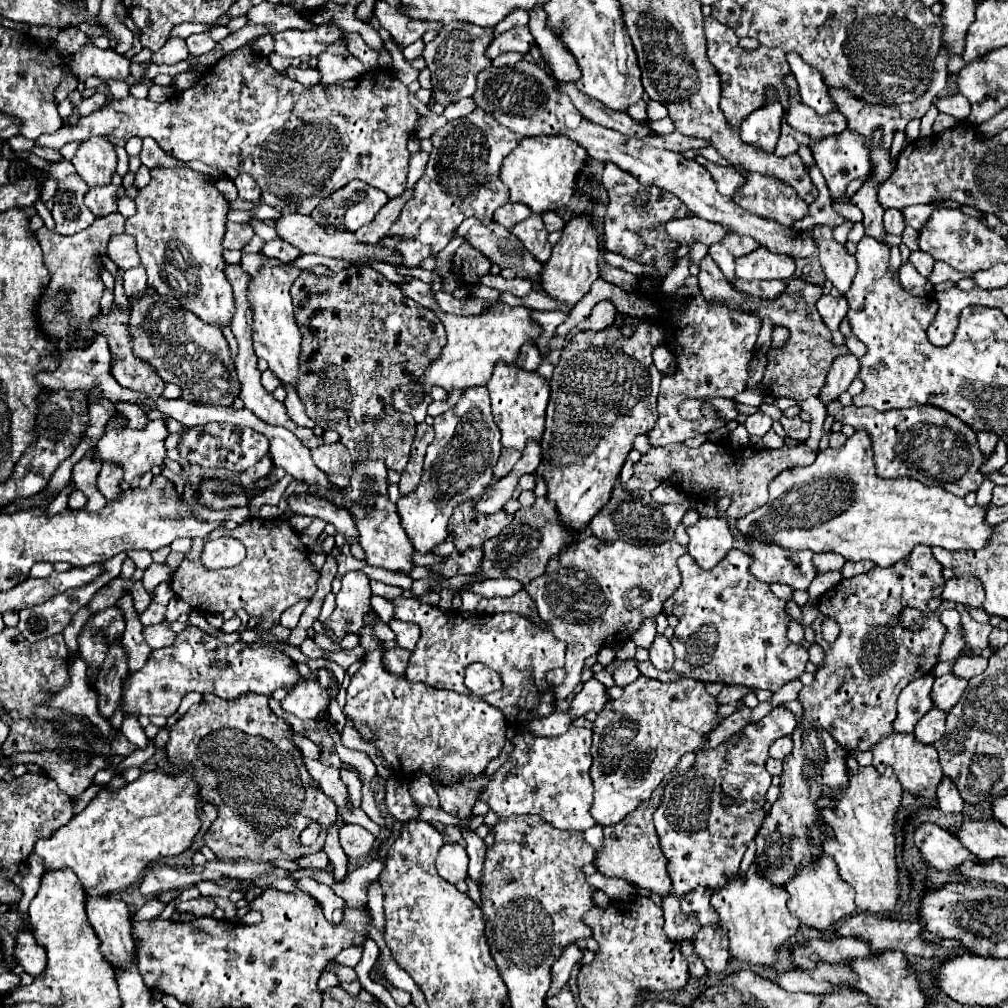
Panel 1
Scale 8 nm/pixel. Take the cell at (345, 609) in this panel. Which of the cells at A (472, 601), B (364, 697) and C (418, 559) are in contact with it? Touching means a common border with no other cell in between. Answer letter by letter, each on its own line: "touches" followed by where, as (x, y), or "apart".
A: apart
B: touches (364, 621)
C: apart

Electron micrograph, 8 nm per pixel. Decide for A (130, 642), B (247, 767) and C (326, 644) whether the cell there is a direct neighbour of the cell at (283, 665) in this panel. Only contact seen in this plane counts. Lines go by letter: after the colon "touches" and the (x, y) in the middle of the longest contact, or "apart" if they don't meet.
A: touches (143, 664)
B: touches (234, 697)
C: apart

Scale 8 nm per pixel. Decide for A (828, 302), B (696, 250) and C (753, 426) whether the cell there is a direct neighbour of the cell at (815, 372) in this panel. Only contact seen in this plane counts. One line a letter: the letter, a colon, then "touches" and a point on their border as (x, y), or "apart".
A: touches (819, 314)
B: touches (698, 263)
C: apart

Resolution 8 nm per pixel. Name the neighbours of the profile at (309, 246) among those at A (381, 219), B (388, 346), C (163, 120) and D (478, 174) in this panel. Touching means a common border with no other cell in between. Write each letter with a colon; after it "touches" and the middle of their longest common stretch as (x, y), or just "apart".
A: touches (364, 242)
B: touches (359, 264)
C: touches (297, 213)
D: touches (401, 255)

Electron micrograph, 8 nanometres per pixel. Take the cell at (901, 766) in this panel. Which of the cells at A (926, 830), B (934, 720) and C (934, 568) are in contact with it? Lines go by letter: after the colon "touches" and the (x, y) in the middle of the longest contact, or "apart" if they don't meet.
A: apart
B: touches (920, 741)
C: touches (880, 739)

